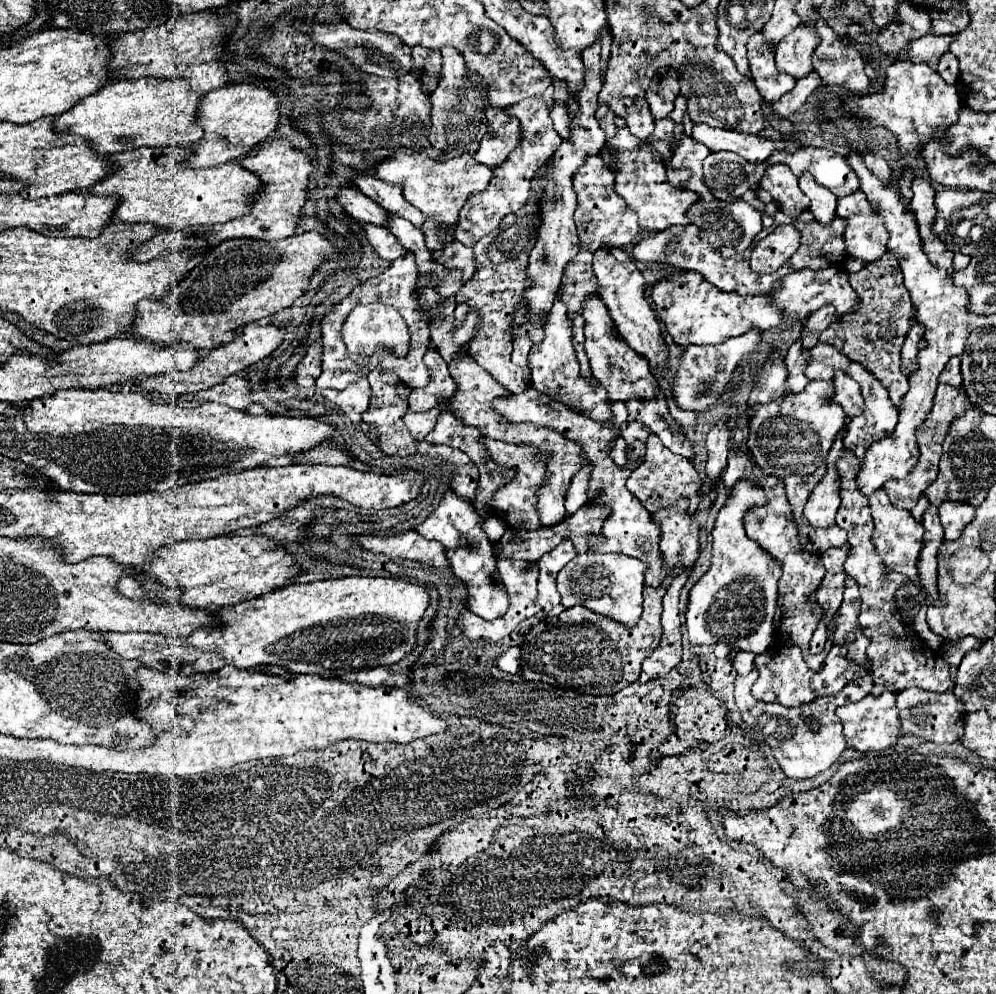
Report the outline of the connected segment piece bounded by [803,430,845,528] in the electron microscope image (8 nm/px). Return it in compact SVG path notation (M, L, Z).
M841 430L839 436L835 438L835 444L831 446L829 456L827 456L827 474L821 478L817 488L811 492L811 496L805 504L805 510L803 510L805 520L815 528L829 528L835 524L835 514L837 514L837 508L841 502L839 476L835 470L835 462L839 458L841 450L845 448L843 436L845 436L845 430Z

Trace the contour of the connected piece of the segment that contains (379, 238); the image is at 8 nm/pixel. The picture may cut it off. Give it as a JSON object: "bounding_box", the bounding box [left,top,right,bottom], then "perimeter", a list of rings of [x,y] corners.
{"bounding_box":[359,222,405,262],"perimeter":[[[363,222],[359,226],[365,232],[365,236],[367,236],[369,244],[373,246],[373,250],[381,258],[393,262],[395,258],[399,258],[399,256],[405,254],[405,248],[395,240],[395,236],[391,232],[387,232],[387,228],[379,228],[375,224],[363,224]]]}

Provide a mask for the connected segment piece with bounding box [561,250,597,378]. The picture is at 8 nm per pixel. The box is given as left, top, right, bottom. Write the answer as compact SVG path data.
M581 250L567 264L565 278L563 278L563 284L561 284L561 288L563 288L563 296L561 298L567 304L571 322L575 324L573 326L573 346L575 346L575 352L577 352L577 360L581 364L581 376L583 378L593 378L591 376L591 366L589 366L589 360L587 360L587 354L583 350L583 342L585 342L583 326L585 326L585 320L581 316L581 302L585 300L585 296L597 292L597 280L593 276L591 258L593 258L591 252Z

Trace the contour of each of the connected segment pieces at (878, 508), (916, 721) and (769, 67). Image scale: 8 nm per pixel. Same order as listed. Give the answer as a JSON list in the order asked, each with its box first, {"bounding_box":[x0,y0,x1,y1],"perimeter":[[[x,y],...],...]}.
[{"bounding_box":[869,488,925,602],"perimeter":[[[879,488],[879,492],[873,492],[869,496],[869,508],[871,508],[871,514],[873,514],[873,522],[875,522],[875,530],[873,530],[873,544],[875,544],[875,552],[881,556],[883,564],[885,564],[885,572],[891,574],[891,572],[899,572],[903,576],[909,578],[907,584],[903,584],[903,588],[897,590],[895,594],[895,602],[901,602],[905,596],[911,596],[911,598],[917,598],[921,592],[923,592],[923,586],[919,584],[919,576],[917,576],[917,562],[919,562],[919,552],[925,544],[923,536],[925,536],[925,526],[921,522],[917,522],[911,512],[907,510],[899,510],[895,508],[885,490]]]},{"bounding_box":[897,688,963,742],"perimeter":[[[907,688],[897,694],[901,734],[911,734],[931,742],[957,742],[963,736],[963,702],[953,692],[927,692],[923,688]]]},{"bounding_box":[747,34,795,102],"perimeter":[[[753,34],[747,42],[747,58],[749,58],[749,68],[751,68],[751,78],[755,80],[761,98],[771,102],[771,100],[779,100],[785,92],[793,90],[795,80],[791,76],[775,70],[775,60],[773,60],[775,58],[775,46],[767,46],[767,44],[771,44],[771,42],[763,42],[761,34]]]}]

